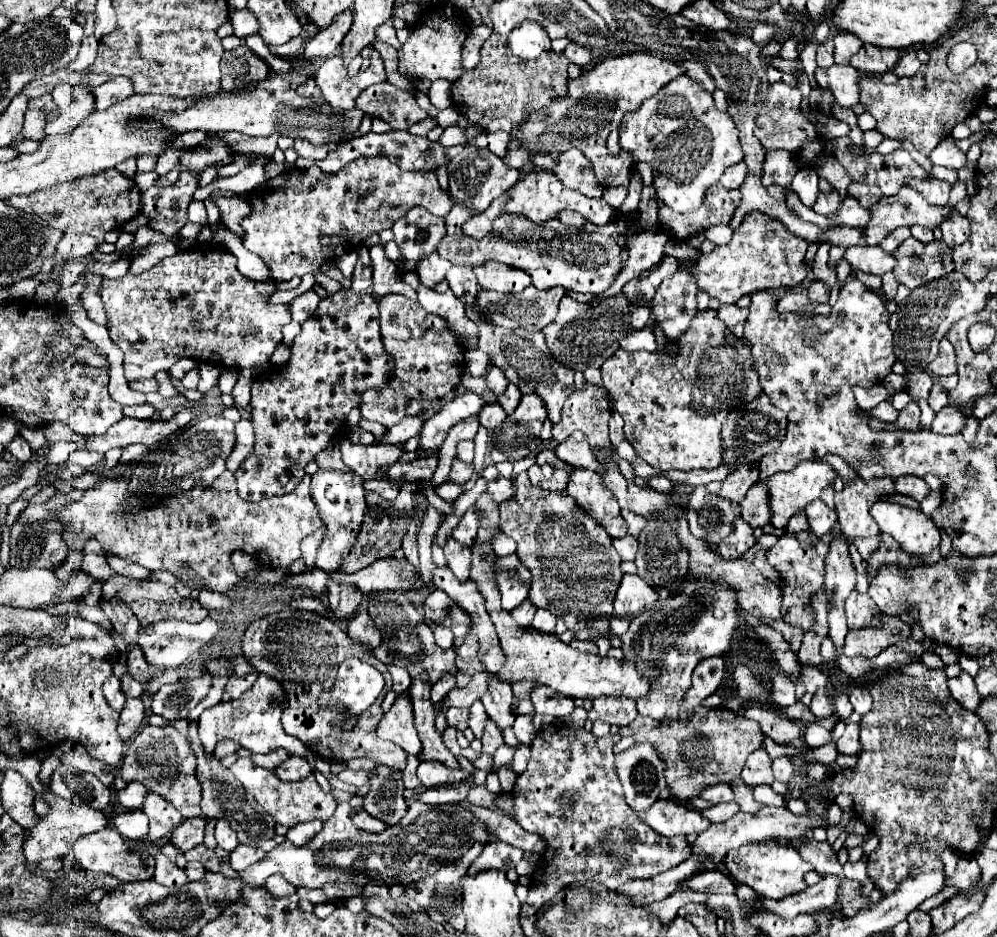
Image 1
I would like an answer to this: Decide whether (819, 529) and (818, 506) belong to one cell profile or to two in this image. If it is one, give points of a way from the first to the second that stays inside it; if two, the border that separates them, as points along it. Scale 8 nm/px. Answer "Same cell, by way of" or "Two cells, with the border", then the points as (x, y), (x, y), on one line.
Same cell, by way of (821, 524)

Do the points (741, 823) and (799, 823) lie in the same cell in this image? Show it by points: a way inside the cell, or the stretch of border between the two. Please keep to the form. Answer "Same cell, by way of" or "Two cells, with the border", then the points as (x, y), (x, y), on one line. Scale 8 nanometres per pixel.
Same cell, by way of (769, 821)

